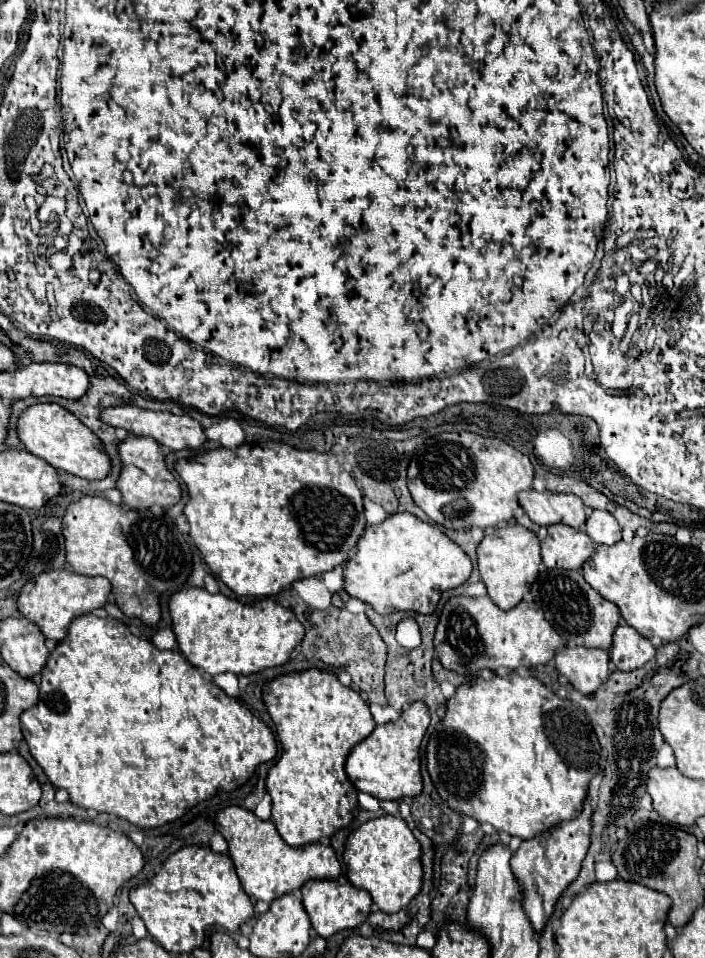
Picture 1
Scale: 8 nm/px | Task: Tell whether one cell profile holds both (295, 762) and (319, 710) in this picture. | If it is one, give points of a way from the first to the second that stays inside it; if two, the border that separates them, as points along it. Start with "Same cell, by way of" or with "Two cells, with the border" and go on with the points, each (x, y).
Same cell, by way of (296, 754), (321, 719)

